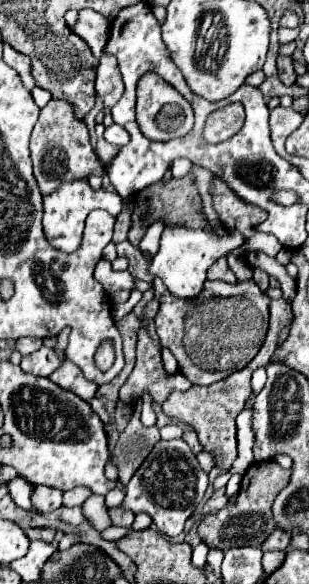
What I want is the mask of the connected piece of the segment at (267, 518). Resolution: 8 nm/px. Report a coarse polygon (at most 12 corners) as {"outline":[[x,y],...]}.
{"outline":[[253,463],[237,501],[203,517],[209,549],[259,547],[291,469]]}

